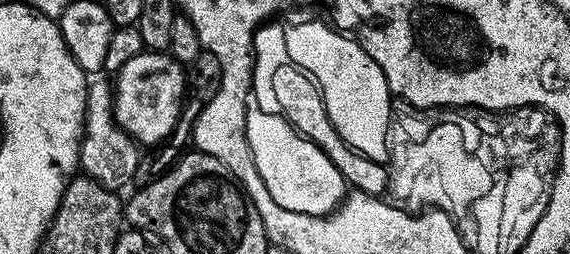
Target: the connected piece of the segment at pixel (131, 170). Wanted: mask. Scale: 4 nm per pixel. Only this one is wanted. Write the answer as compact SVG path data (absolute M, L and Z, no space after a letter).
M88 80L83 120L83 141L79 144L79 169L91 180L112 191L123 188L135 177L139 169L140 146L115 122L113 85L110 80Z

